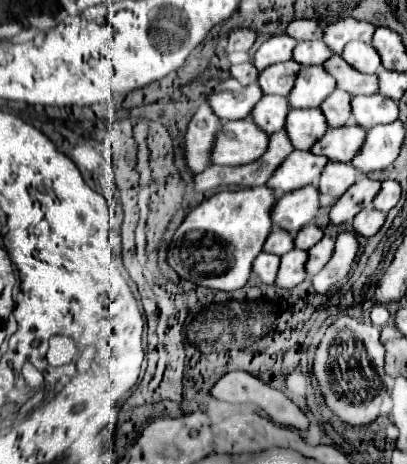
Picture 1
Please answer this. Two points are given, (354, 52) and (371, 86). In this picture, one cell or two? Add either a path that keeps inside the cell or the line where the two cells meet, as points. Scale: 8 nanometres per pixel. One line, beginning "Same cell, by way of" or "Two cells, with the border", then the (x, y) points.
Two cells, with the border (341, 55), (341, 57), (345, 59), (345, 61), (349, 63), (350, 66), (354, 67), (354, 70), (361, 71), (362, 74), (377, 73)

